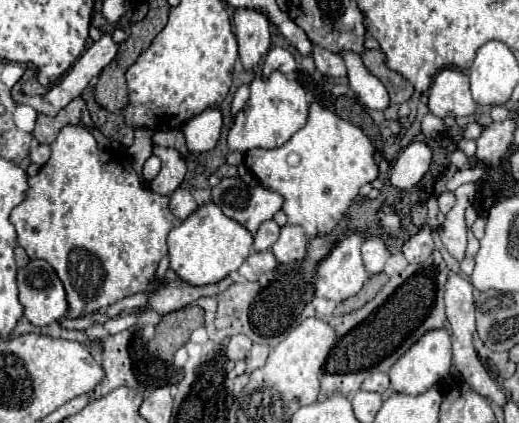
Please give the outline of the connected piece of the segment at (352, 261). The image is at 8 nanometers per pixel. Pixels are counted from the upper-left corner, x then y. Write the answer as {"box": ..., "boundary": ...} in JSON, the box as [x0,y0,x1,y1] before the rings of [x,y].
{"box":[316,234,368,302],"boundary":[[[352,234],[342,240],[320,264],[316,272],[316,296],[344,302],[362,290],[368,274],[362,264],[360,234]]]}

